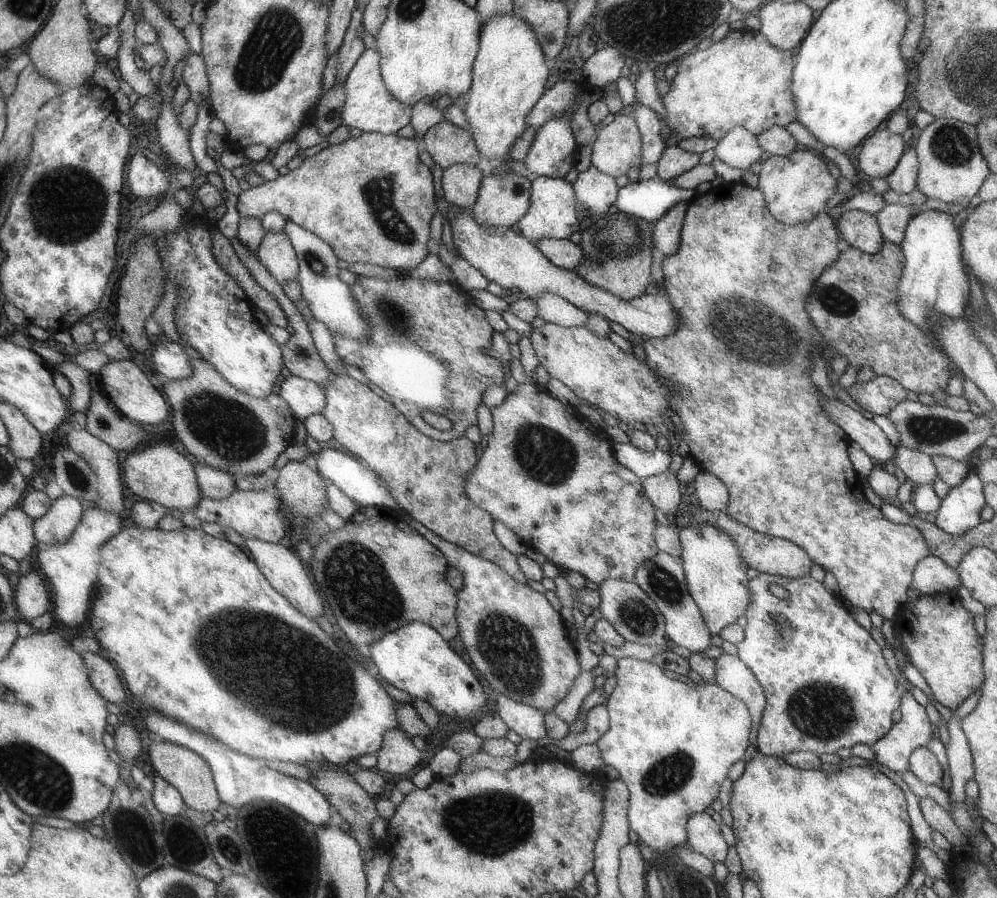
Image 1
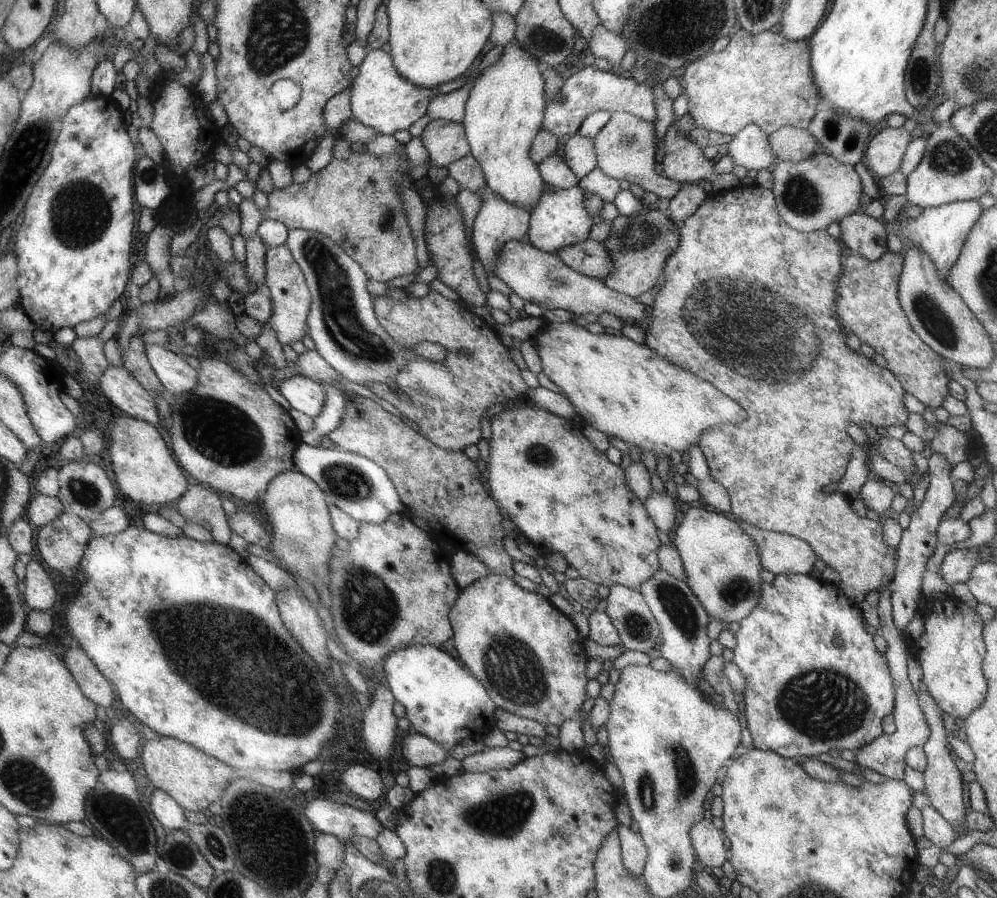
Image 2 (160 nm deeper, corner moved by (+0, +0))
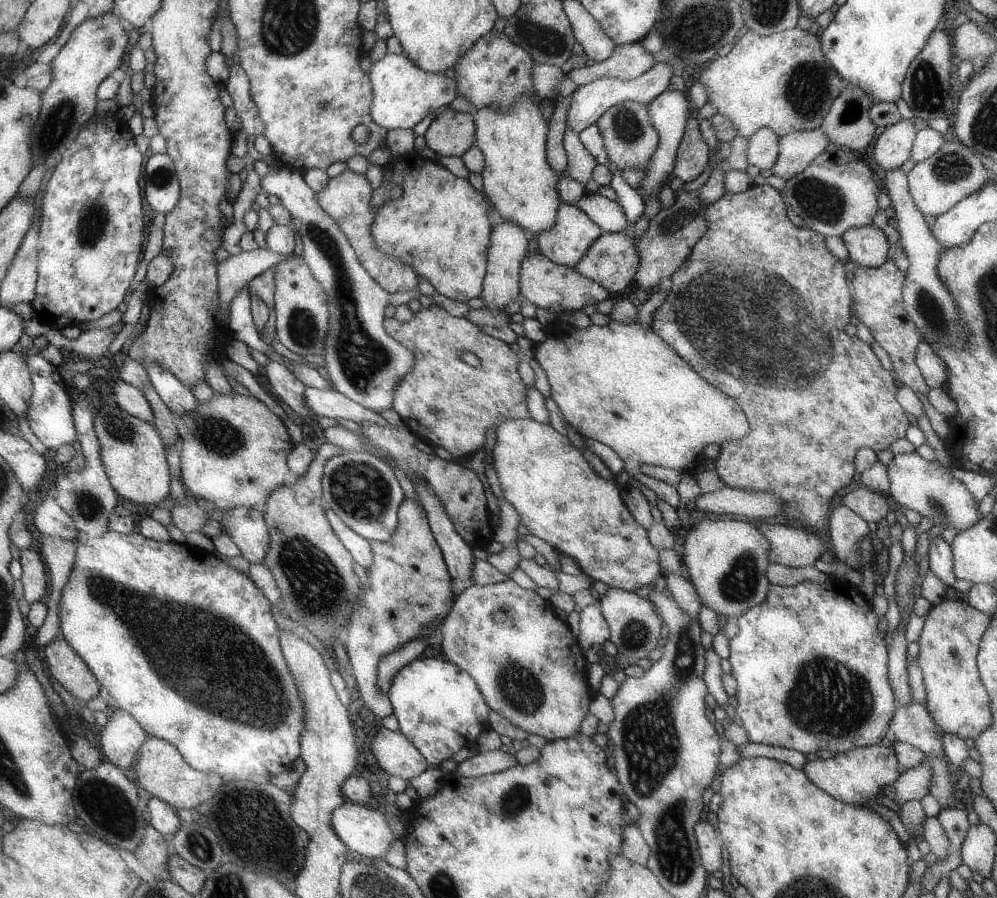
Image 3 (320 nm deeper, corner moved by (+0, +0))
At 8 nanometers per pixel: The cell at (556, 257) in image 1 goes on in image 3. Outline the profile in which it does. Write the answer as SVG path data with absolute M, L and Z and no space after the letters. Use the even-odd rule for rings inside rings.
M602 232L602 235L590 246L590 249L575 262L574 270L584 278L598 283L599 286L605 287L607 291L621 292L631 283L631 278L638 273L637 248L634 246L634 240L624 233Z

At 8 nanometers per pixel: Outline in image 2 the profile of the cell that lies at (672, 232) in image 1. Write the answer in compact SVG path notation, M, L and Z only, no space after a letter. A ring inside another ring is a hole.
M695 183L683 184L675 197L664 202L664 208L675 226L680 226L685 218L688 218L697 206L705 200L707 193L701 190Z

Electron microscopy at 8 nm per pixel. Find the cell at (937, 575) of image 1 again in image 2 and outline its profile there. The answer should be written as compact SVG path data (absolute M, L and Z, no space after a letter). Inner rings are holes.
M956 546L945 554L939 566L939 576L949 586L956 583L966 583L970 578L971 570L980 558L975 549L960 549Z

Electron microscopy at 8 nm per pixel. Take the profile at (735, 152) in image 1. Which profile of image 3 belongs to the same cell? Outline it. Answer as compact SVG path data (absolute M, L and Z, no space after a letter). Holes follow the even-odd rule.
M769 128L755 130L751 137L747 137L745 160L749 166L756 166L759 170L771 169L777 157L777 138Z

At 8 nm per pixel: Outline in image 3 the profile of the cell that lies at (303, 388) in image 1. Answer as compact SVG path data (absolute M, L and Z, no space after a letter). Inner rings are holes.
M307 387L305 390L305 406L318 418L330 423L335 418L351 420L359 426L363 422L379 422L387 424L375 410L365 408L351 398L338 391Z

